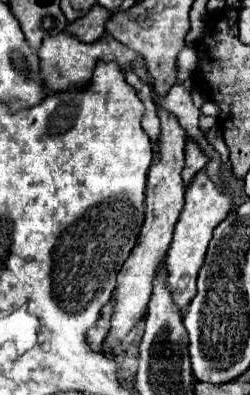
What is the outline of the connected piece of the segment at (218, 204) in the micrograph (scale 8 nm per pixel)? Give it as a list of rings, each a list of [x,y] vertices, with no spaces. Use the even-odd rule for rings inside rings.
[[[201,170],[201,174],[197,174],[197,178],[189,184],[189,188],[185,190],[185,208],[175,224],[175,232],[173,232],[173,242],[167,250],[165,256],[165,270],[167,270],[167,278],[165,284],[171,292],[173,304],[183,310],[185,306],[189,306],[191,298],[197,294],[195,290],[195,280],[197,280],[197,272],[203,264],[205,252],[207,252],[207,244],[213,236],[215,226],[219,226],[227,212],[231,210],[231,196],[227,190],[219,190],[205,174],[205,170]]]

